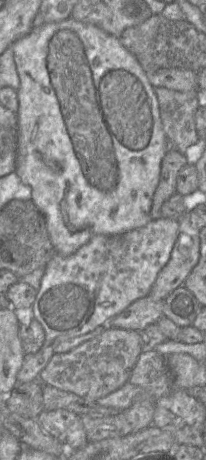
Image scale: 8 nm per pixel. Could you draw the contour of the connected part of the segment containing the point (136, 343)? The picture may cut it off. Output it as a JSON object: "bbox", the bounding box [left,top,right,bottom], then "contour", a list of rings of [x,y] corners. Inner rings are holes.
{"bbox":[41,327,142,401],"contour":[[[107,327],[98,336],[66,353],[54,353],[41,371],[42,384],[74,393],[88,401],[97,401],[121,388],[131,375],[142,353],[140,331]]]}

